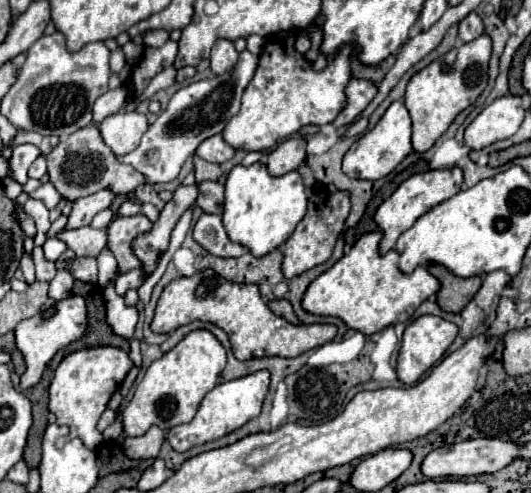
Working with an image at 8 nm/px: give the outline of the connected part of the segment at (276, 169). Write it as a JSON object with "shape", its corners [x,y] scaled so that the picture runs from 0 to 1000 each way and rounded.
{"shape":[[[542,280],[527,288],[505,320],[505,345],[512,357],[531,357],[539,349],[557,345],[576,320],[576,284],[573,280]]]}

